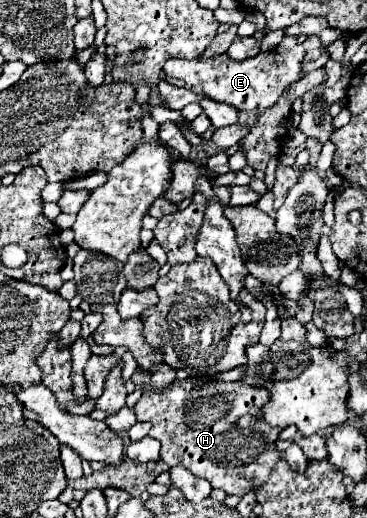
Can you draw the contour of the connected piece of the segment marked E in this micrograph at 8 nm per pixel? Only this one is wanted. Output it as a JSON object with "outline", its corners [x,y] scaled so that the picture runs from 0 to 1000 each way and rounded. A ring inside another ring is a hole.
{"outline":[[[809,85],[798,97],[755,104],[755,100],[711,100],[695,112],[640,120],[619,104],[569,112],[569,116],[493,116],[493,112],[466,112],[450,124],[450,143],[460,151],[488,151],[504,158],[504,166],[548,166],[548,174],[586,197],[629,201],[646,205],[651,212],[711,220],[717,212],[738,208],[771,181],[771,174],[820,154],[820,120],[831,112],[831,93]]]}

